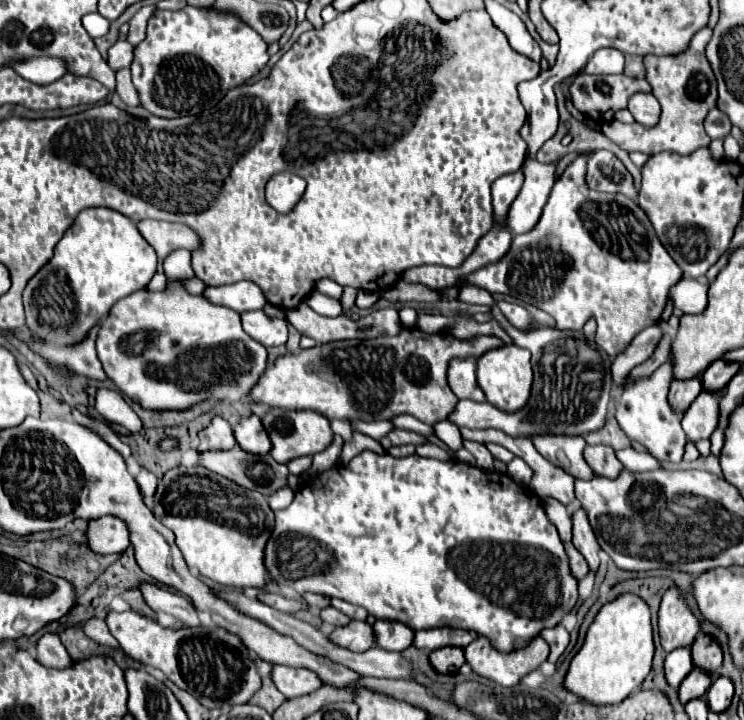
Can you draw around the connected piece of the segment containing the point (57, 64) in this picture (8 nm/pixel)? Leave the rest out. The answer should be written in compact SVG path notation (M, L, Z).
M24 60L18 64L12 64L12 68L26 80L42 86L52 84L54 80L66 74L66 68L62 68L60 60Z

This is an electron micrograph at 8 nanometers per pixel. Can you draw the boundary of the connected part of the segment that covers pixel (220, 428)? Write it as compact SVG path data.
M214 418L210 426L206 426L200 434L200 444L198 444L198 452L212 452L212 450L230 450L234 448L236 440L232 434L232 428L226 420L222 418Z

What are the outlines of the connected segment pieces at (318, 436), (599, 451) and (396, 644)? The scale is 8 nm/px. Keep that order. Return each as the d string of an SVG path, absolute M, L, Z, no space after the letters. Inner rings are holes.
M270 408L262 418L262 426L268 432L268 438L272 442L272 450L270 456L280 462L280 464L288 464L294 458L300 456L308 456L308 454L316 454L322 452L330 442L332 442L332 428L328 424L328 420L318 414L318 412L310 412L310 410L282 410L282 408Z
M586 446L584 456L596 476L616 478L618 472L624 468L610 446Z
M378 620L372 626L376 646L388 652L402 652L410 646L410 640L414 640L414 632L410 628L402 628L402 624L390 624L388 620Z

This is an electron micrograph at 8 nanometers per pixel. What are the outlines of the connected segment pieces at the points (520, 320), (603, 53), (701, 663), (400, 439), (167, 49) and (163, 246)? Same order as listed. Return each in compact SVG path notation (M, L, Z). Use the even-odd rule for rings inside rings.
M498 302L498 308L504 312L504 316L512 322L512 326L522 328L522 332L526 332L530 328L530 314L518 306L518 304L510 304L510 302Z
M600 48L586 64L586 74L622 74L624 54L614 48Z
M698 634L692 644L692 664L714 676L716 670L722 666L722 648L708 636Z
M392 430L388 434L388 440L390 440L390 444L414 444L414 446L428 442L426 436L410 432L410 430Z
M186 6L176 12L156 10L148 20L146 38L134 48L134 60L130 66L132 84L138 90L140 104L154 116L180 118L186 114L200 114L202 110L218 104L230 88L242 86L254 74L258 74L270 58L266 48L268 44L264 42L264 38L232 14L220 14L194 6Z
M140 220L136 224L142 238L156 250L158 258L166 258L172 250L186 248L194 250L198 248L198 236L194 236L194 230L174 224L174 222L162 222L162 220Z

